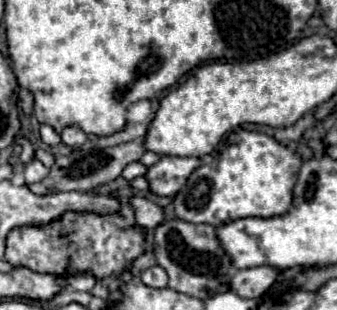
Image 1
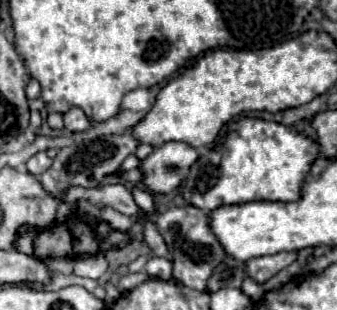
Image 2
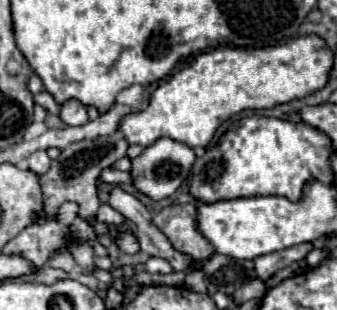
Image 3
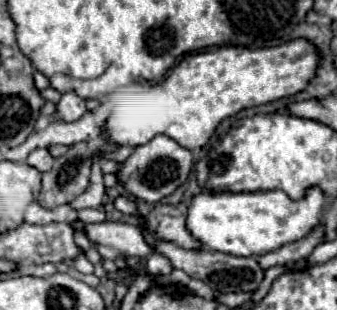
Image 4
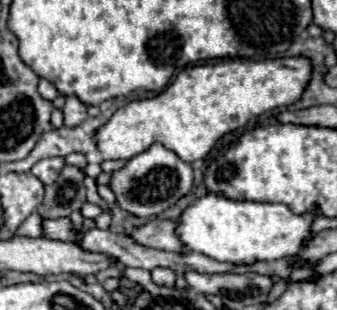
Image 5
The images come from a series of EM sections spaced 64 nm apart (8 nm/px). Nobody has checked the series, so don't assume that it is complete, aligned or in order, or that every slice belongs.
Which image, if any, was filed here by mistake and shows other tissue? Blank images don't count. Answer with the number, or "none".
none

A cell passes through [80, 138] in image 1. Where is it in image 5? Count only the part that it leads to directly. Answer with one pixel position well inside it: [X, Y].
[75, 113]

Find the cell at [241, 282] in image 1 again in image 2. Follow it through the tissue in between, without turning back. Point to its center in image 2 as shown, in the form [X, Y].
[261, 269]

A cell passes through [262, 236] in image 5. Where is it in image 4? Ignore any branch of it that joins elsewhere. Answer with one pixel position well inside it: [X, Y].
[236, 224]

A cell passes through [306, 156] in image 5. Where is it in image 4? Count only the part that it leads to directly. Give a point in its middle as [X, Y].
[289, 153]

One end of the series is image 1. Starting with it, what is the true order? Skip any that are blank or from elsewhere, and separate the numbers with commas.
1, 2, 3, 4, 5

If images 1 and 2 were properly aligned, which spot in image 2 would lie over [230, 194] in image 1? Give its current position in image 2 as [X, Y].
[234, 185]

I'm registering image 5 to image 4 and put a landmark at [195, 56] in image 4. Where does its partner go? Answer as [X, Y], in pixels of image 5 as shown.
[197, 69]

